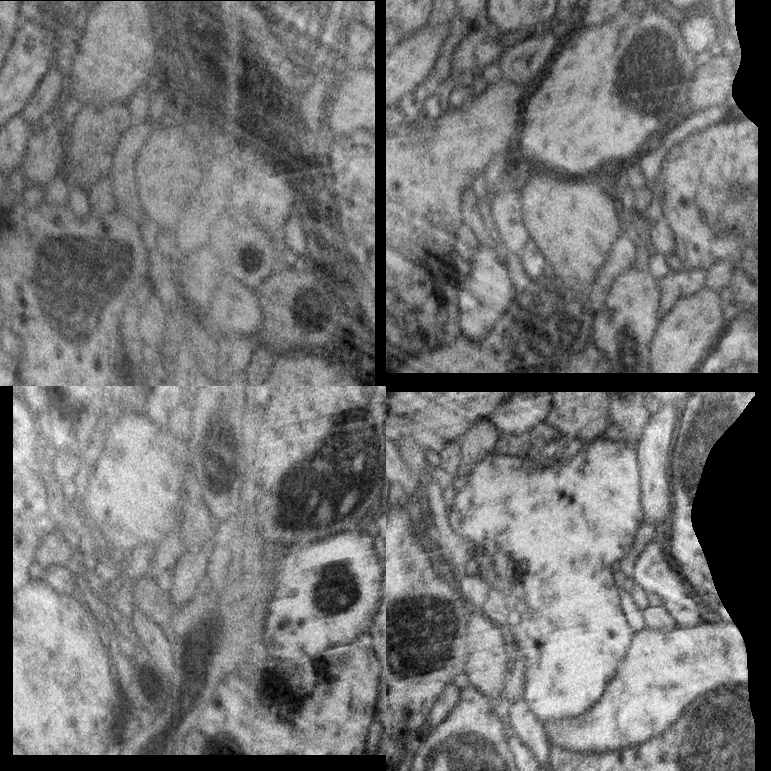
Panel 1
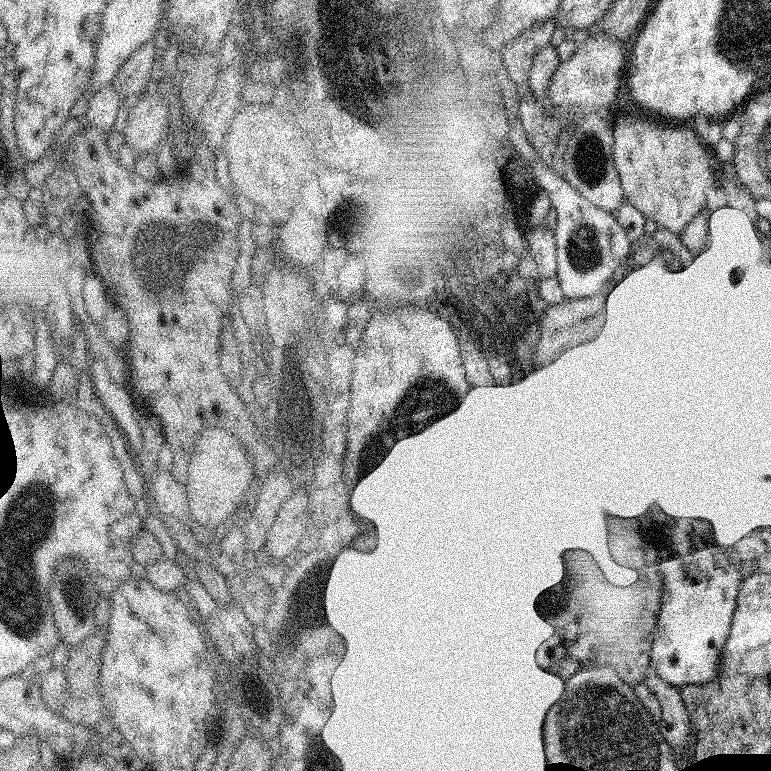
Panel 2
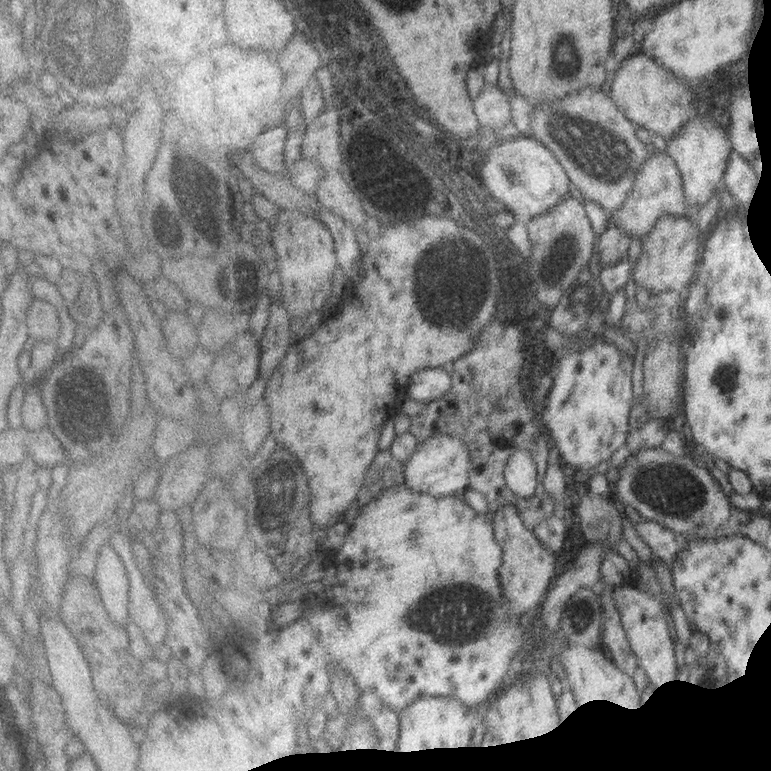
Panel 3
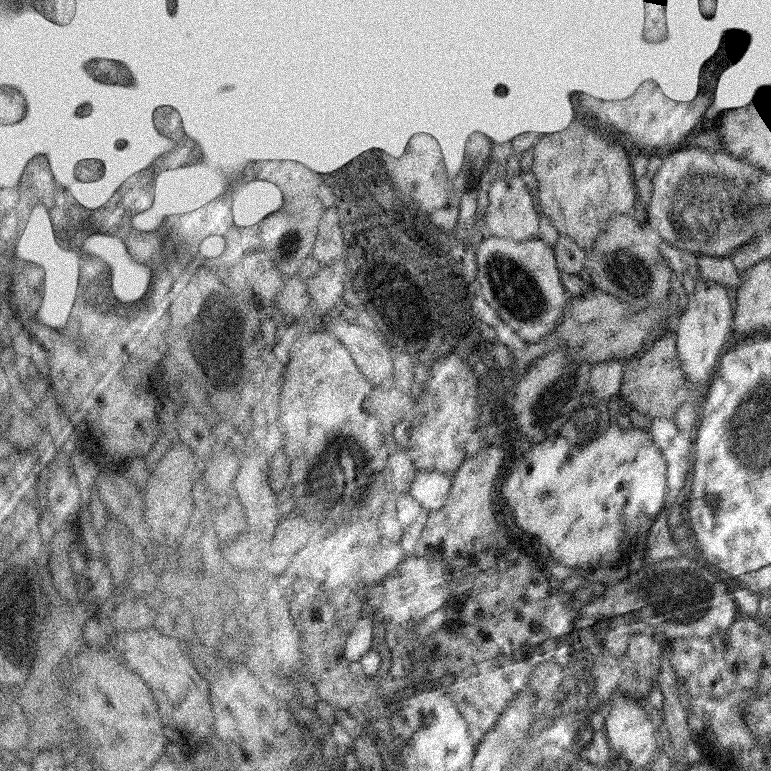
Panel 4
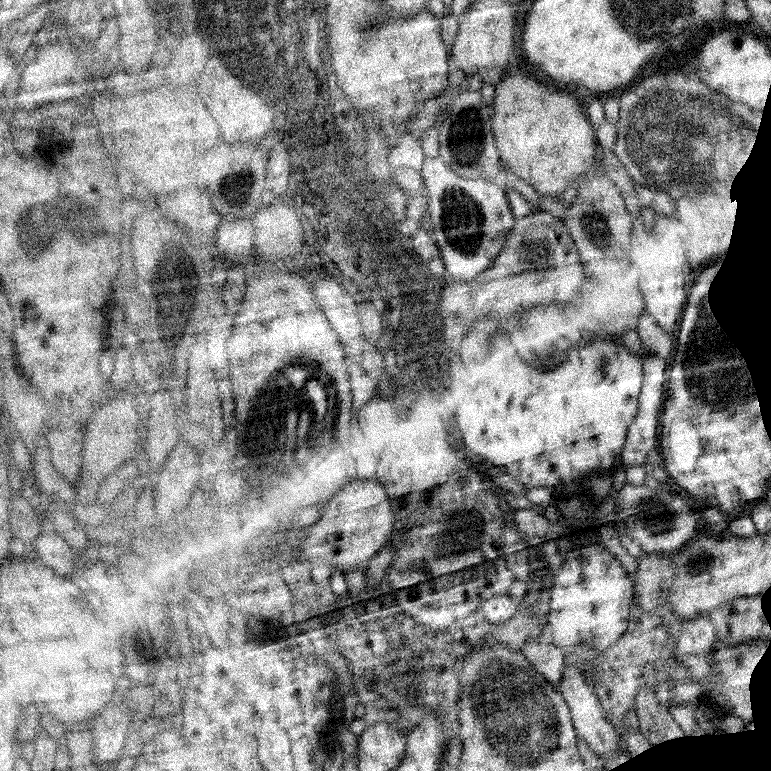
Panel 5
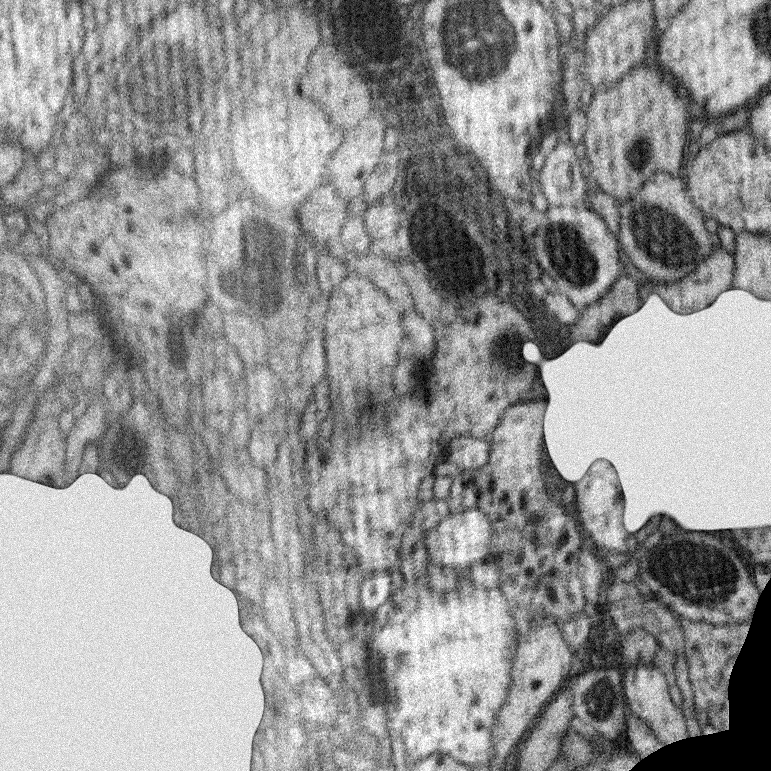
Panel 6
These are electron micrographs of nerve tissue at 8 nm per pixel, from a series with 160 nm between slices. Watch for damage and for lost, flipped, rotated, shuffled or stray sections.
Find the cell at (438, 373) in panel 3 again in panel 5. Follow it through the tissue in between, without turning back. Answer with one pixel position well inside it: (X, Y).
(380, 421)

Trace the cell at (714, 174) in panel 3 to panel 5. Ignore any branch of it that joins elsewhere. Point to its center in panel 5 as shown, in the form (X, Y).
(664, 278)

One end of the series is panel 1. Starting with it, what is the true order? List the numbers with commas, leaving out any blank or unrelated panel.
1, 2, 5, 4, 6, 3

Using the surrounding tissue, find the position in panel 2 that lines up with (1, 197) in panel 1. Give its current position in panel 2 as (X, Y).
(89, 184)

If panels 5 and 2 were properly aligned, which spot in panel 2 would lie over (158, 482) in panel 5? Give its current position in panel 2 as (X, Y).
(280, 500)

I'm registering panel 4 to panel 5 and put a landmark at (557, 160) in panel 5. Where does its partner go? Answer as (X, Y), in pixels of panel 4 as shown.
(601, 229)

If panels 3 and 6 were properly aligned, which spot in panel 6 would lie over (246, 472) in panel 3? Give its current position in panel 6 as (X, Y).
(288, 522)

